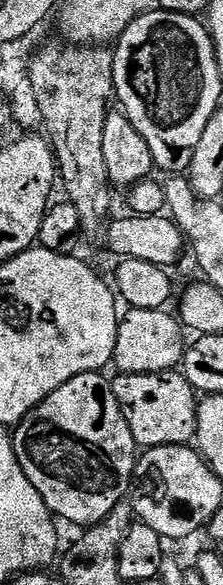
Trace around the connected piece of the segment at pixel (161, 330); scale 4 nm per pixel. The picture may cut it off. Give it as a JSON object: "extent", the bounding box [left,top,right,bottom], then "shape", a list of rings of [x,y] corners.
{"extent":[112,309,187,375],"shape":[[[129,309],[117,324],[112,366],[123,375],[150,375],[174,370],[184,360],[187,335],[176,314],[162,309]]]}

